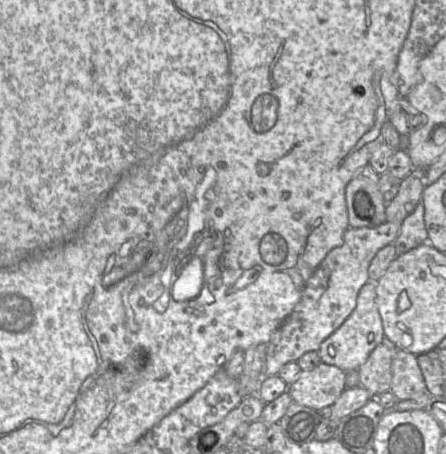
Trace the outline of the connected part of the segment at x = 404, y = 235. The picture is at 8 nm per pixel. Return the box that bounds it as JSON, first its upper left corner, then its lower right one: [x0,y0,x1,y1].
[393,202,428,255]

